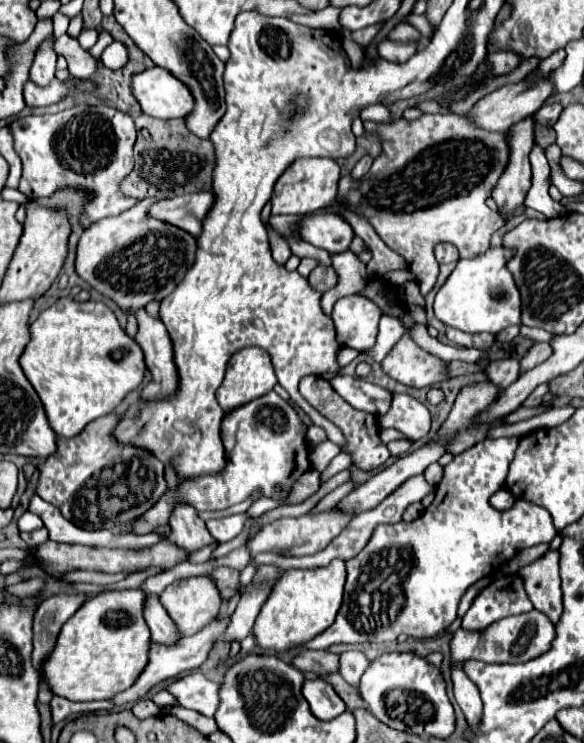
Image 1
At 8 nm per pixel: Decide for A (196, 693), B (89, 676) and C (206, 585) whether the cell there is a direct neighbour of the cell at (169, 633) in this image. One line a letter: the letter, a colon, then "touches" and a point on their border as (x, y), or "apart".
A: apart
B: touches (144, 618)
C: touches (169, 616)

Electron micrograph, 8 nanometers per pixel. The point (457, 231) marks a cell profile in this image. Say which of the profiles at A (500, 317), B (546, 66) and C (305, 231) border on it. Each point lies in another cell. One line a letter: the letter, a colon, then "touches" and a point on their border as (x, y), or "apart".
A: touches (474, 256)
B: touches (483, 127)
C: touches (329, 212)

